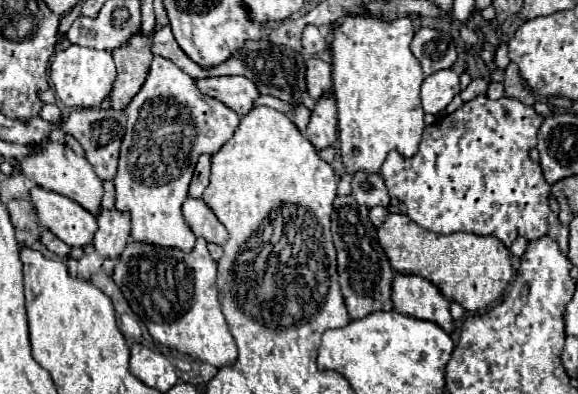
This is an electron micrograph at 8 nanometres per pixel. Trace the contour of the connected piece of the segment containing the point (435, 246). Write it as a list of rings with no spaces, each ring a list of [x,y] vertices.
[[[389,214],[387,220],[383,222],[383,226],[379,226],[377,236],[379,236],[379,244],[383,246],[389,262],[391,262],[391,268],[397,274],[415,274],[415,276],[429,280],[431,284],[435,284],[441,290],[441,294],[447,300],[461,304],[463,310],[467,310],[467,312],[477,312],[477,310],[483,310],[489,304],[493,304],[503,294],[503,290],[507,288],[507,284],[513,278],[509,250],[493,236],[475,236],[475,234],[467,234],[467,232],[455,232],[455,234],[443,236],[443,234],[423,230],[421,226],[417,226],[403,214]]]

